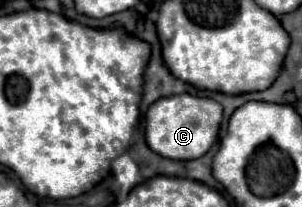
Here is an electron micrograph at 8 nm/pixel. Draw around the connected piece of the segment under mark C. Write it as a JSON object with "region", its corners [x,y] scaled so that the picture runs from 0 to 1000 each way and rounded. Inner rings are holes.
{"region":[[[632,454],[553,464],[507,493],[487,531],[487,696],[507,734],[566,773],[646,773],[666,763],[719,676],[732,599],[732,502],[699,473],[659,473]]]}

